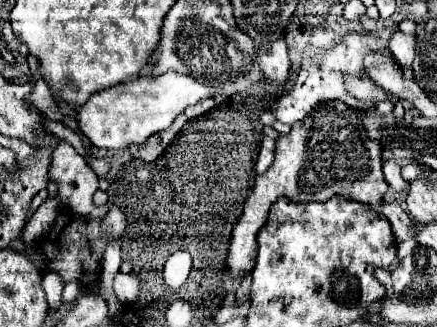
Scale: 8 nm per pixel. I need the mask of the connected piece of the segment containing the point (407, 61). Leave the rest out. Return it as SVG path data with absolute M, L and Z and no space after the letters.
M393 32L391 40L389 40L389 48L397 60L397 64L401 66L403 74L407 78L413 78L413 58L415 58L415 36L407 36L403 32Z

